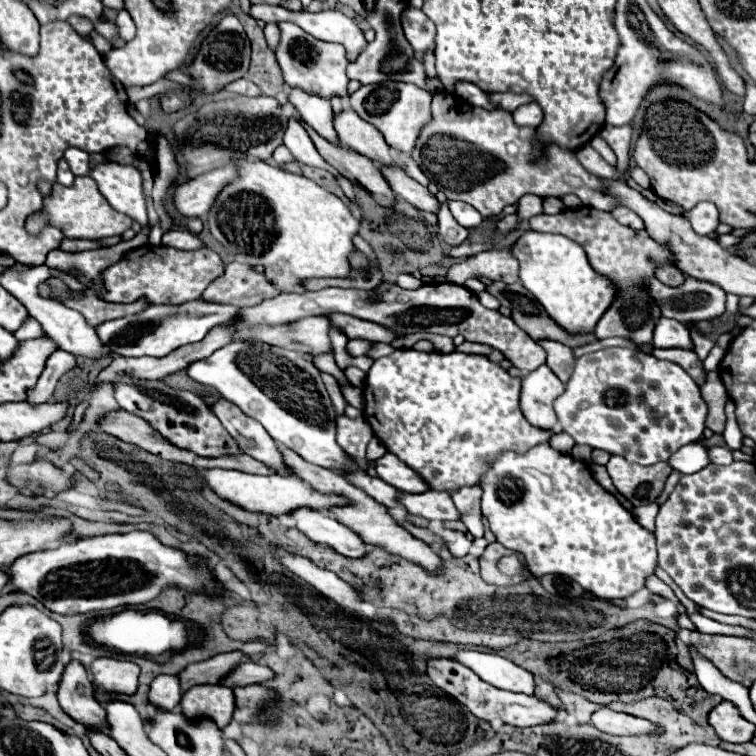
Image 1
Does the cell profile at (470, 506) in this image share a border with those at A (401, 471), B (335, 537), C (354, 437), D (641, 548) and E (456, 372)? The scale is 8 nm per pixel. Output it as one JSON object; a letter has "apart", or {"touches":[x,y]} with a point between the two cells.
{"A":"apart","B":"apart","C":"apart","D":{"touches":[480,501]},"E":{"touches":[461,486]}}

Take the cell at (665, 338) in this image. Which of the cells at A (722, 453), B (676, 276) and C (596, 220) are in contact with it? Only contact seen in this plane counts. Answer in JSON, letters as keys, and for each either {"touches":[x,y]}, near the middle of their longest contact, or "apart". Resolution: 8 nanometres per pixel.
{"A":"apart","B":"apart","C":{"touches":[653,330]}}

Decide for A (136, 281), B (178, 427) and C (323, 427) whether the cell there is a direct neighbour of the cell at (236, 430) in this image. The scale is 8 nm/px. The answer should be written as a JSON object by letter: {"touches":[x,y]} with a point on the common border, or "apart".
{"A":"apart","B":{"touches":[226,429]},"C":{"touches":[253,419]}}

